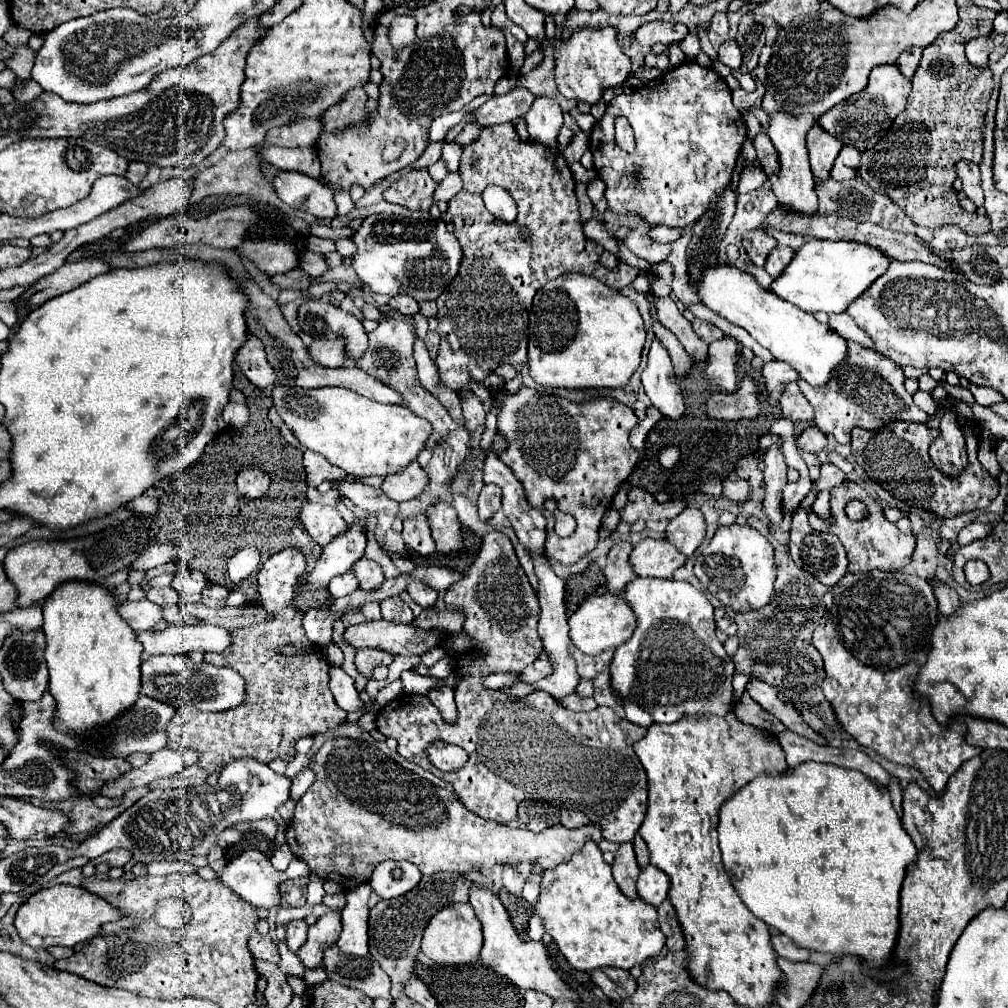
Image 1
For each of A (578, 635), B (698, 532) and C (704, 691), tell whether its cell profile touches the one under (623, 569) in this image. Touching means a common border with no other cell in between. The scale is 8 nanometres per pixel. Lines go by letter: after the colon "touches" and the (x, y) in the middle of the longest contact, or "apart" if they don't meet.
A: touches (614, 595)
B: apart
C: touches (627, 585)

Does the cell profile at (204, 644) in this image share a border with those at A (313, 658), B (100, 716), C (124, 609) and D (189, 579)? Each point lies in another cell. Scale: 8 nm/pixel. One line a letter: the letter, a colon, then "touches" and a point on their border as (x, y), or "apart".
A: touches (222, 649)
B: touches (139, 643)
C: touches (146, 629)
D: apart

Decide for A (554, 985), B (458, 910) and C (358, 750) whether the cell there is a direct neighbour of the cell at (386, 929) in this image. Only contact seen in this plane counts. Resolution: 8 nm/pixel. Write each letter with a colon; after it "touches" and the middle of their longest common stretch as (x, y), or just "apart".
A: touches (469, 891)
B: touches (435, 913)
C: touches (444, 870)

